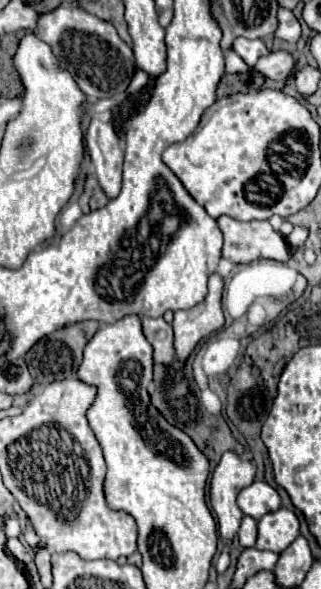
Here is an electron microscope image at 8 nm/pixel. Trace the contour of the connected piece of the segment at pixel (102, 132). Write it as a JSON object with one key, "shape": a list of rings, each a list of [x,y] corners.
{"shape":[[[92,118],[86,130],[86,146],[102,190],[110,198],[118,196],[122,188],[124,152],[118,146],[118,136],[114,132],[114,126],[110,122],[100,122],[98,118]]]}

